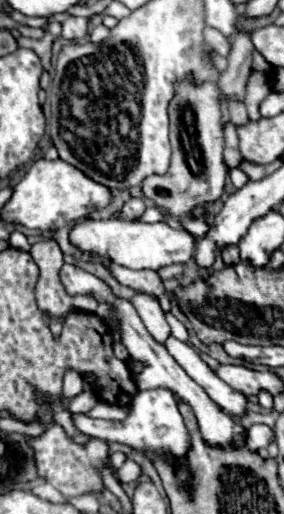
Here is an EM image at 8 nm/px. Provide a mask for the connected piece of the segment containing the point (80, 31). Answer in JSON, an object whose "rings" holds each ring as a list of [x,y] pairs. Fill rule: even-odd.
{"rings":[[[70,16],[64,24],[62,24],[62,38],[66,40],[82,40],[88,36],[88,18],[76,18]]]}

